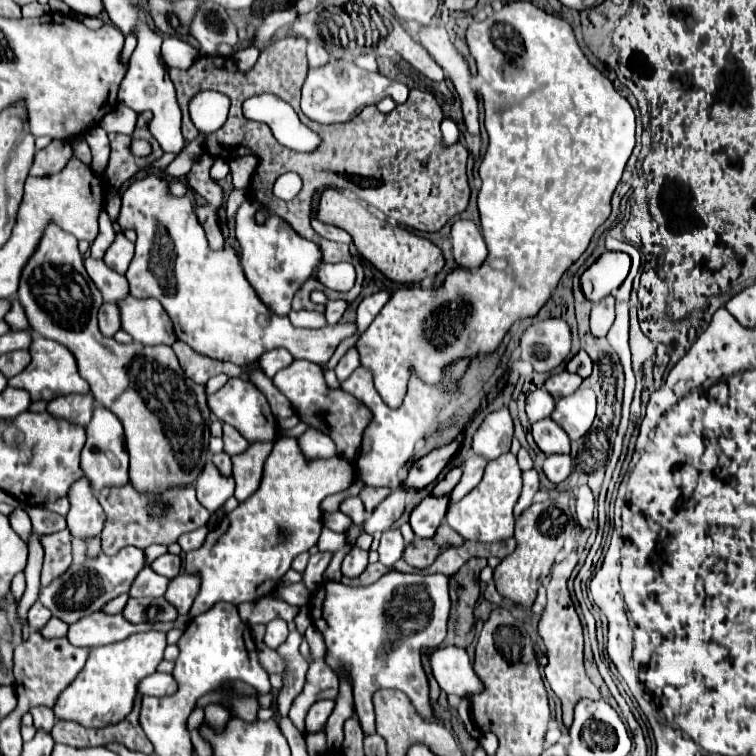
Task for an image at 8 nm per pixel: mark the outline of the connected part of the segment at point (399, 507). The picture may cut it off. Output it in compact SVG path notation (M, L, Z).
M397 488L395 492L391 492L375 510L373 514L365 520L363 530L367 534L379 534L387 528L391 528L395 524L395 520L399 520L399 516L403 514L405 508L405 496L407 492L403 488Z

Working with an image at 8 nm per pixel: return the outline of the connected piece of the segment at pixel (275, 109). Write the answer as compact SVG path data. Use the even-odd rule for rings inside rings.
M265 94L265 100L247 100L243 104L243 114L249 120L265 122L273 136L291 150L307 152L319 146L319 136L299 120L293 106L272 94Z

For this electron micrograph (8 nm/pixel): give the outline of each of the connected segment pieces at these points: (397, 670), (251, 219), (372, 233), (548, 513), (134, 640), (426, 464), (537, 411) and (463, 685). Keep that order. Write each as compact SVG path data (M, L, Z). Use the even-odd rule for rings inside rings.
M391 570L375 584L357 588L327 580L311 592L309 608L313 626L323 634L327 646L327 666L339 678L349 678L365 734L375 732L373 694L381 688L405 692L421 716L433 718L427 676L423 672L423 652L435 650L445 640L451 610L449 576L419 576Z
M245 200L235 215L235 235L239 248L241 248L241 266L243 272L249 280L249 284L255 288L257 296L261 298L261 302L275 312L277 316L289 316L291 312L291 298L293 294L299 290L299 286L313 274L317 272L317 276L329 286L332 290L338 292L347 292L353 287L353 280L355 280L355 268L349 262L341 262L341 264L321 264L321 250L317 246L313 246L313 242L299 238L299 234L295 234L293 230L289 230L289 226L285 226L285 222L281 222L281 218L271 216L267 218L263 224L255 222L255 212L257 206L253 206L253 202Z
M325 188L323 190L315 218L325 222L325 224L333 224L333 226L339 226L345 232L349 232L357 252L365 260L369 260L377 270L381 270L387 278L391 278L393 282L417 284L427 276L435 276L445 264L441 250L437 246L433 246L429 240L419 238L419 236L407 232L401 226L393 226L389 222L383 222L383 220L375 218L361 204L347 200L335 188Z
M547 500L541 504L531 504L517 518L517 522L515 522L517 548L513 554L509 554L507 558L501 560L501 564L495 568L495 574L493 574L495 588L503 598L509 598L515 604L521 604L525 608L533 606L537 590L541 586L541 580L545 576L549 576L555 556L565 544L567 524L569 524L569 516L553 500Z
M141 632L115 642L113 646L93 648L85 668L77 678L59 694L53 712L61 720L73 720L85 728L103 728L105 724L121 722L133 708L137 696L137 682L155 672L163 660L165 650L163 632Z
M461 434L455 442L443 446L443 448L433 450L433 452L427 454L425 458L415 460L413 466L411 466L411 470L409 470L409 474L407 474L407 478L403 480L403 488L405 488L405 490L423 490L423 488L429 486L431 482L435 482L437 476L441 474L441 470L447 466L447 462L449 462L449 460L455 456L455 452L459 450L461 440L463 440L463 434Z
M543 388L531 392L527 396L527 416L531 422L537 422L537 420L543 420L543 418L549 418L551 412L555 410L555 400L551 398L551 394Z
M447 646L431 654L431 672L445 694L467 696L479 692L481 680L473 672L473 664L463 648Z

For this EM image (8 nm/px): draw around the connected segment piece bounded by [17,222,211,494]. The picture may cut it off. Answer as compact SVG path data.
M53 222L47 224L43 238L39 240L33 256L27 260L21 272L17 300L21 302L25 316L35 332L39 332L43 338L63 344L73 352L79 374L89 380L93 398L117 414L117 418L123 422L127 452L131 458L129 476L133 488L141 494L161 494L169 488L185 488L195 484L209 456L211 412L205 398L205 386L185 378L171 346L143 346L139 342L119 344L115 338L105 338L99 332L97 310L103 304L101 292L97 286L93 286L93 280L85 272L83 258L77 250L77 238L73 234L61 230Z

